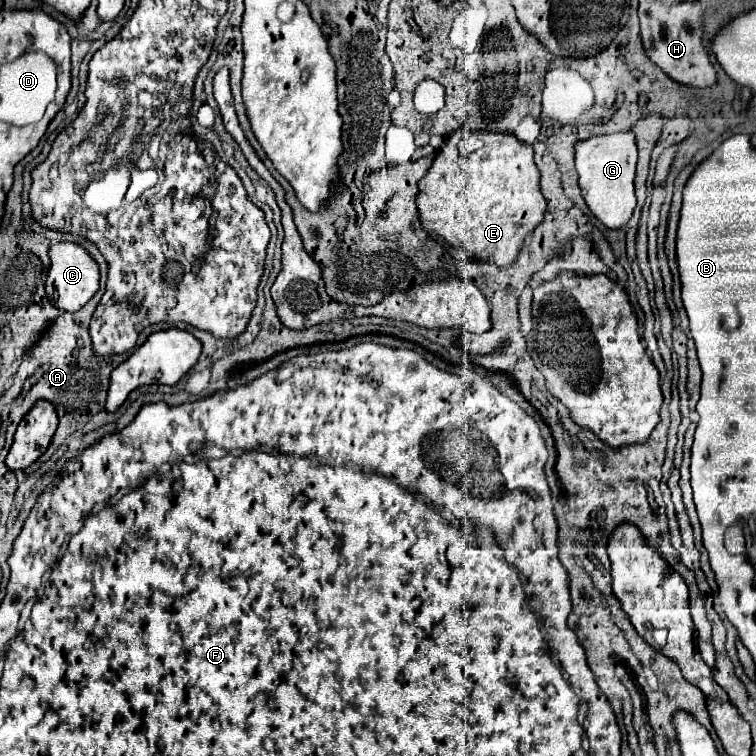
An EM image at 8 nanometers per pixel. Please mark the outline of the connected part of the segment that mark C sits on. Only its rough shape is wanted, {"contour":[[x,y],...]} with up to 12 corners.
{"contour":[[74,242],[50,248],[48,300],[78,312],[100,288],[96,260]]}

